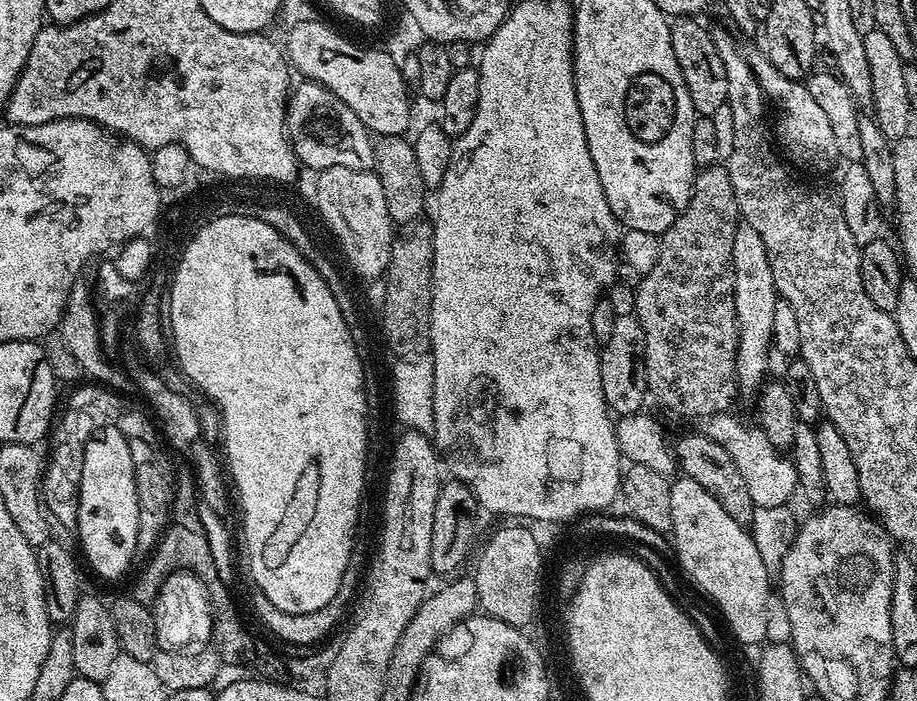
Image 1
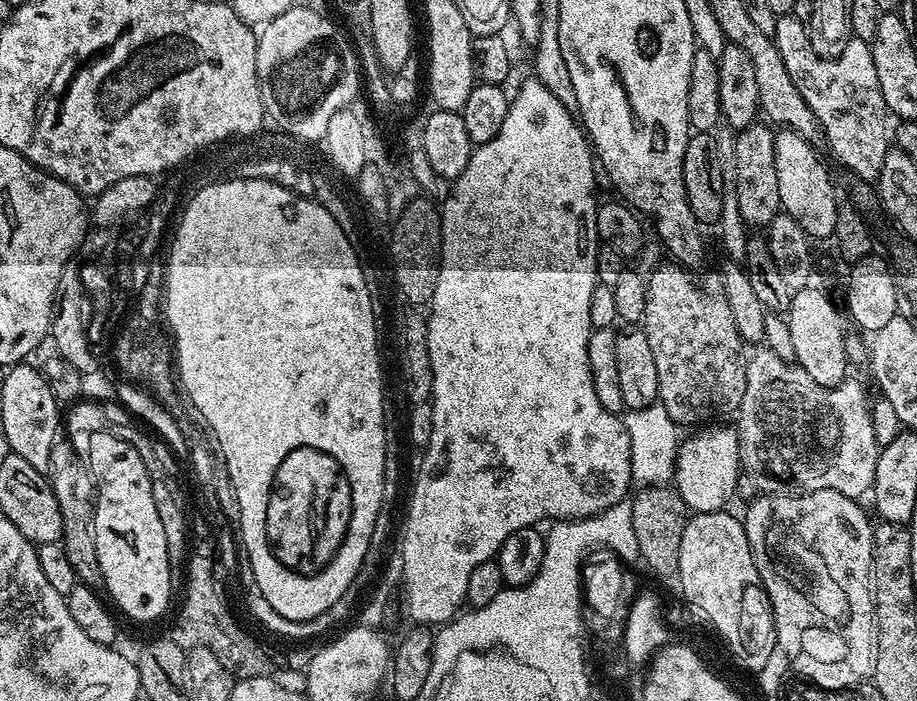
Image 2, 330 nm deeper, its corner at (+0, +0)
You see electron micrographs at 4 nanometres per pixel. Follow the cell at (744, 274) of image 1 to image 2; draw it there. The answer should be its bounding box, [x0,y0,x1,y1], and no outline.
[734,123,782,230]

